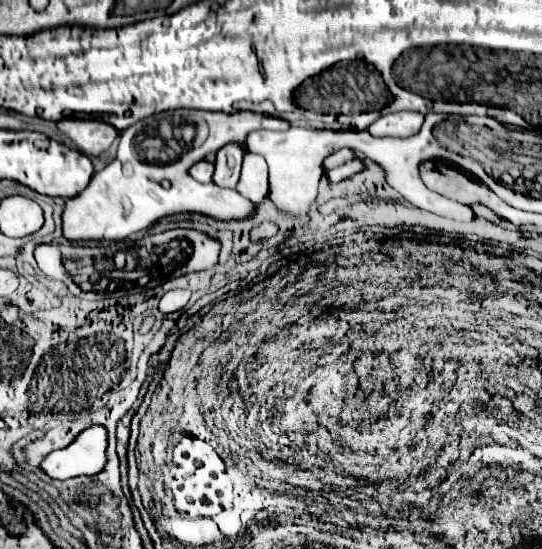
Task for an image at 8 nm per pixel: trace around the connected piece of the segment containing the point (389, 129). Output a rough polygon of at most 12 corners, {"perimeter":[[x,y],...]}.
{"perimeter":[[416,112],[386,114],[368,132],[414,136],[424,122]]}

